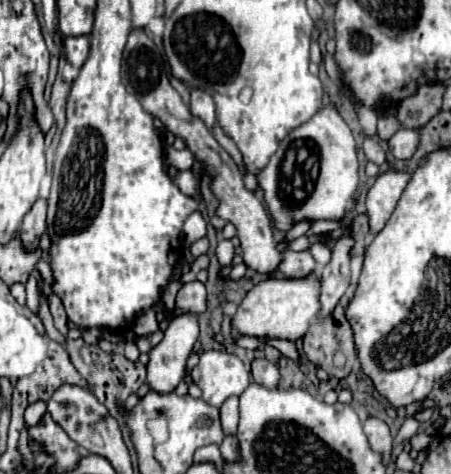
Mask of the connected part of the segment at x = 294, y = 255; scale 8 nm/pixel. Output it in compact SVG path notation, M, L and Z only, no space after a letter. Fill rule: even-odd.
M310 250L304 252L284 252L282 268L278 268L288 278L306 278L316 272L316 260Z

